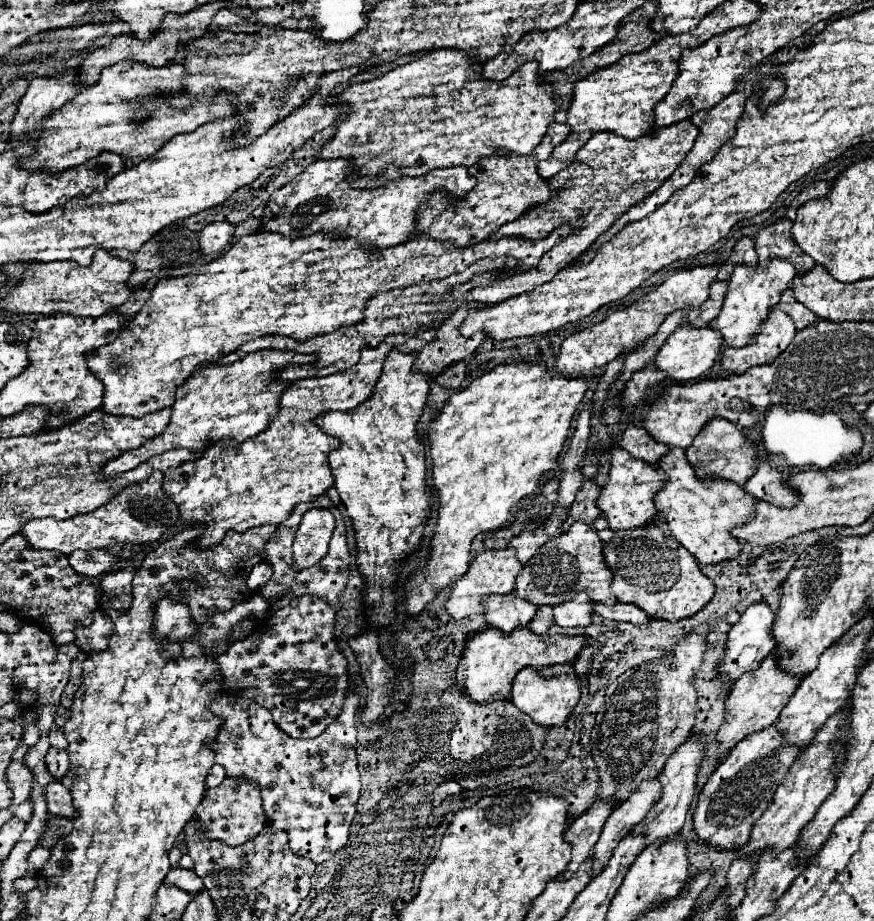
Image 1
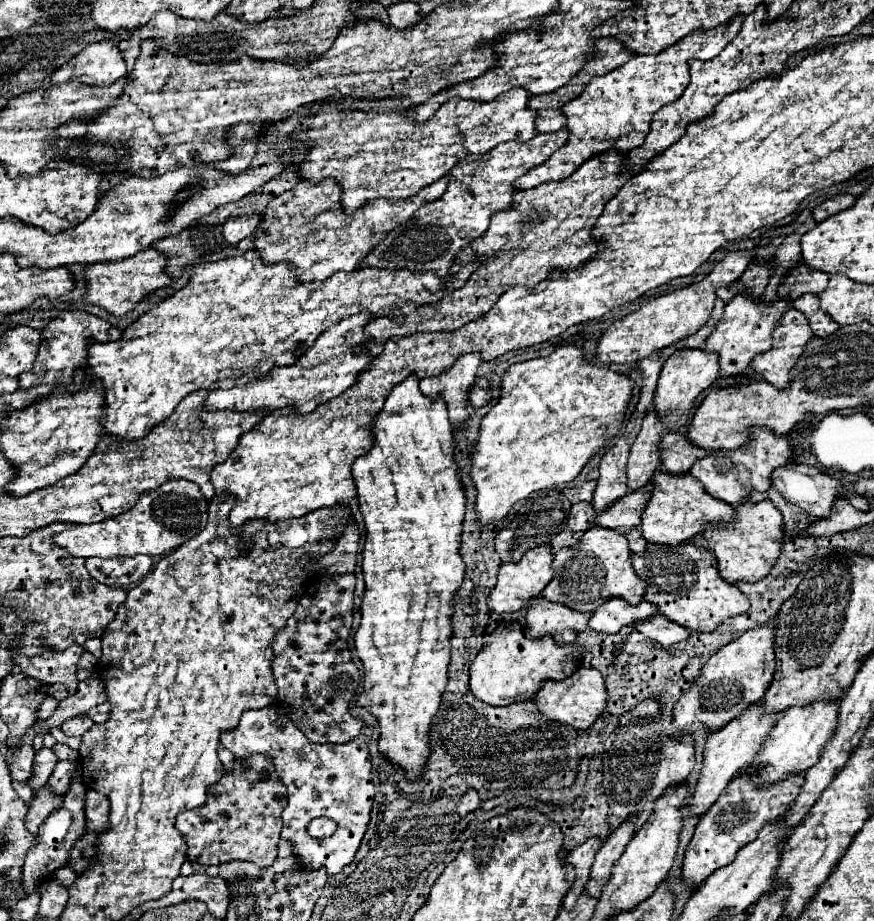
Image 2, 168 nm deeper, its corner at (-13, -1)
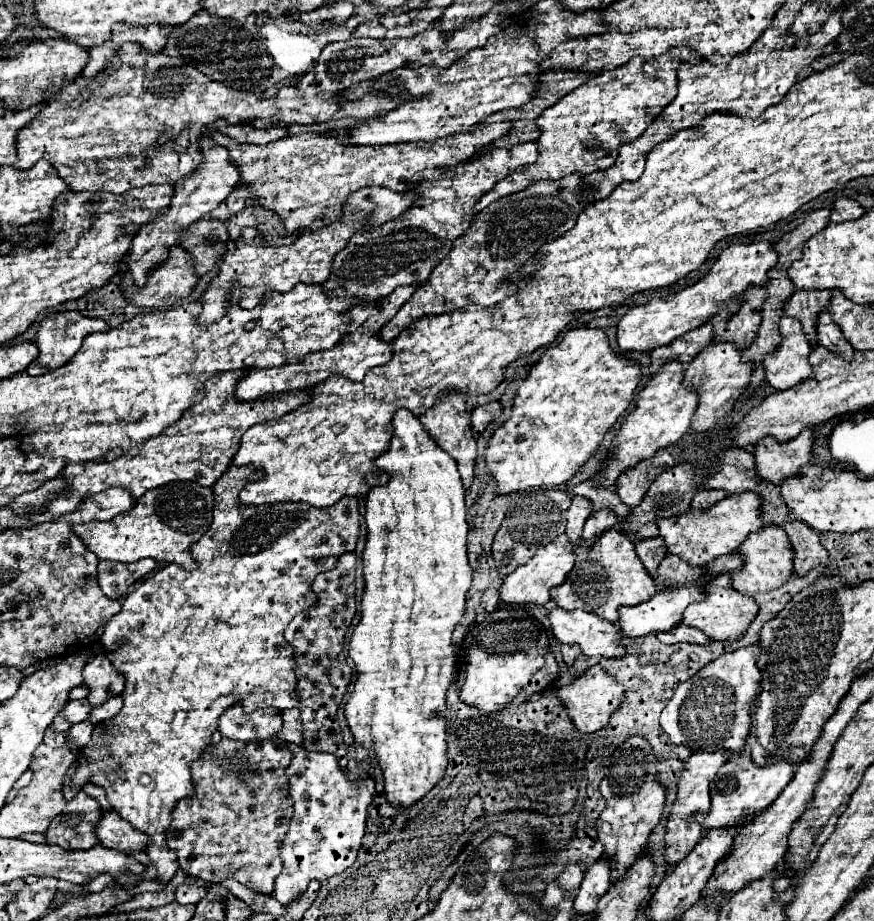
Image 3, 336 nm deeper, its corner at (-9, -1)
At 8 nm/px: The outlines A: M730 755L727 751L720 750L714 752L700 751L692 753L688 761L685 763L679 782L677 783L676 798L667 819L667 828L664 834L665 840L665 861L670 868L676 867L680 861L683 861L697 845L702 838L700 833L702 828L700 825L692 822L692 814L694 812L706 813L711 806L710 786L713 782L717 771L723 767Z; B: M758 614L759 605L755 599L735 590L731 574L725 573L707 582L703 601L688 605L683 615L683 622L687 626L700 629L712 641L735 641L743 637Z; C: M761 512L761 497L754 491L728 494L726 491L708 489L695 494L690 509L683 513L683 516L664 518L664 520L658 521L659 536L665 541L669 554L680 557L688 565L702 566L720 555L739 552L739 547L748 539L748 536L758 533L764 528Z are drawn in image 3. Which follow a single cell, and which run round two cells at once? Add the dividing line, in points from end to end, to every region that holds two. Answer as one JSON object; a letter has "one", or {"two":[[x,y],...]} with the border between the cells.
{"A":"one","B":"one","C":{"two":[[728,495],[708,508],[697,510],[692,507],[690,508]]}}

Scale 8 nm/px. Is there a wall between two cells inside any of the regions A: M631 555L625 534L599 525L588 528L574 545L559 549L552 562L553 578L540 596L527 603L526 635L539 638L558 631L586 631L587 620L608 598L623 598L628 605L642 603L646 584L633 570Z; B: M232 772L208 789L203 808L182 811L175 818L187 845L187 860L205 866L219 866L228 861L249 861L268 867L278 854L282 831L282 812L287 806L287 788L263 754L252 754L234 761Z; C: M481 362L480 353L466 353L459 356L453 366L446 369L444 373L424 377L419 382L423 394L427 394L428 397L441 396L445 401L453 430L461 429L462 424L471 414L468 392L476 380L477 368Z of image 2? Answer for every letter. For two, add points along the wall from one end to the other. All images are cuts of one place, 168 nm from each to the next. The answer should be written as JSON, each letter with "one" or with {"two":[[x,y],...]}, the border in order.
{"A":{"two":[[540,596],[565,604],[574,610],[591,613]]},"B":"one","C":"one"}

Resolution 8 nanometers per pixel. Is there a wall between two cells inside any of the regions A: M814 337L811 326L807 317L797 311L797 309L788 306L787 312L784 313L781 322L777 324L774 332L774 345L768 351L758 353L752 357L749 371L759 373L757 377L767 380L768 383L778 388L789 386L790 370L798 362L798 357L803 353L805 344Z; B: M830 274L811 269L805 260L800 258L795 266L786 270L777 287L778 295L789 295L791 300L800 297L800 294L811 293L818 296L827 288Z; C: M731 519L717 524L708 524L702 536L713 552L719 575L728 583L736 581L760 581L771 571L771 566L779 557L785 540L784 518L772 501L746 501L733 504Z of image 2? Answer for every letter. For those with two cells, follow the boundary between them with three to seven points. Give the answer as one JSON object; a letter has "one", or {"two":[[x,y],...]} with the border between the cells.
{"A":"one","B":"one","C":"one"}

